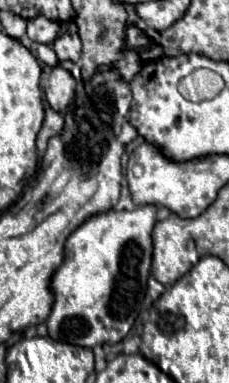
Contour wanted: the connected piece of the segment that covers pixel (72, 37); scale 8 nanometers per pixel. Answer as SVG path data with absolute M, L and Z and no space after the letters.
M73 20L61 24L61 34L53 42L53 50L61 62L63 60L73 60L73 62L79 60L81 40L79 40L79 32L77 32L77 24Z

